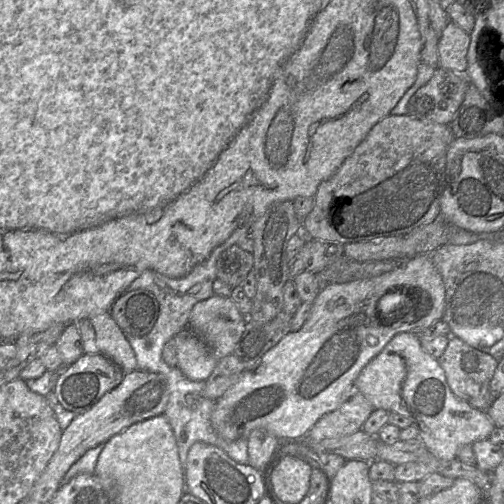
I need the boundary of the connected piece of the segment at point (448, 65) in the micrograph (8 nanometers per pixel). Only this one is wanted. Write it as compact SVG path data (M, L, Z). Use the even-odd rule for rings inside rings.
M450 21L438 42L439 67L465 74L470 34Z

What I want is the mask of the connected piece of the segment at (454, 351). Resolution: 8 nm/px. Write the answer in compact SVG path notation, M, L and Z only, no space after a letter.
M449 337L444 353L437 360L456 397L483 411L492 405L497 395L491 392L490 382L498 365L498 361L492 355L469 346L459 338Z

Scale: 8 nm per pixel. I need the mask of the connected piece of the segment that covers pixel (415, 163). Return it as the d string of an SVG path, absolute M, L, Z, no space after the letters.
M388 115L367 134L337 172L323 181L314 207L301 223L304 235L331 243L358 243L377 238L405 236L441 218L440 197L446 185L446 153L454 139L449 125L418 120L409 115Z

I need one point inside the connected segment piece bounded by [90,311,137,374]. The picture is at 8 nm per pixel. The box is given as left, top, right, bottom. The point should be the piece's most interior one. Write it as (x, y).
(110, 339)

